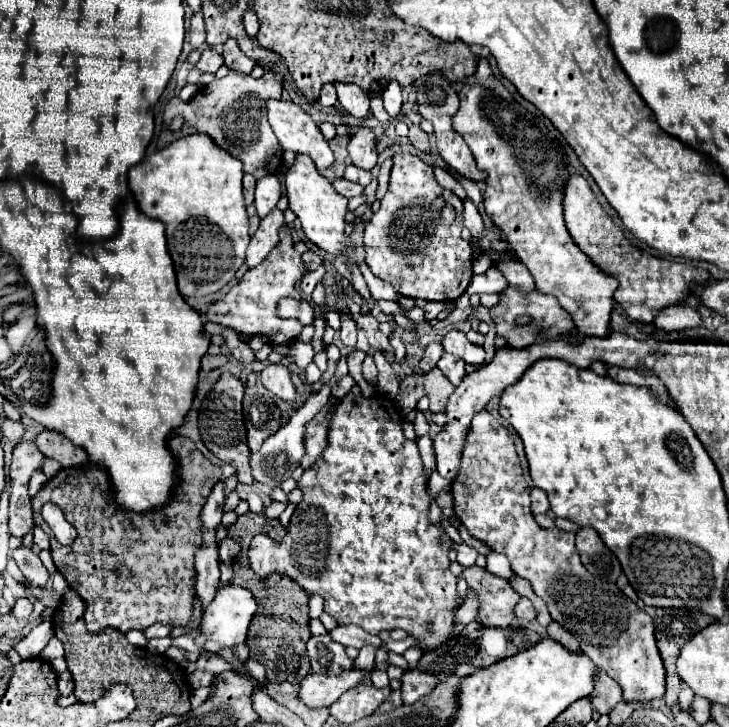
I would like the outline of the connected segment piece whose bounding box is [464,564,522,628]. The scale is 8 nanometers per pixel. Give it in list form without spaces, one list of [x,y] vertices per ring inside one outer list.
[[[476,564],[464,570],[464,578],[468,586],[478,592],[480,598],[478,622],[482,622],[484,626],[510,626],[510,622],[514,620],[512,608],[522,598],[510,586],[510,582]]]

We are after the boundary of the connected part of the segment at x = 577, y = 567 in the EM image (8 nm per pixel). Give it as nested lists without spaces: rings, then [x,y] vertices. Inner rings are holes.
[[[482,410],[472,418],[466,446],[462,454],[462,468],[452,482],[452,496],[454,496],[454,512],[460,522],[468,528],[470,536],[486,542],[494,552],[502,552],[508,556],[512,570],[530,580],[534,592],[548,604],[552,620],[560,622],[566,630],[576,634],[580,642],[580,650],[592,658],[592,662],[604,670],[610,678],[614,678],[622,690],[626,702],[652,702],[656,698],[664,698],[666,694],[666,680],[664,680],[664,666],[662,658],[656,648],[654,640],[654,624],[652,618],[638,610],[632,600],[628,600],[616,584],[602,582],[600,578],[592,576],[580,562],[580,556],[574,546],[574,534],[562,532],[554,528],[540,528],[534,520],[530,510],[530,486],[524,482],[522,468],[518,454],[514,450],[514,442],[510,432],[488,412]]]

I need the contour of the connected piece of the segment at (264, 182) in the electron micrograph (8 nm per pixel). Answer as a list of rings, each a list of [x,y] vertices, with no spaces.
[[[268,174],[268,176],[260,178],[256,182],[256,200],[254,200],[258,216],[264,218],[270,210],[274,210],[278,200],[280,200],[280,196],[282,196],[280,180],[274,174]]]

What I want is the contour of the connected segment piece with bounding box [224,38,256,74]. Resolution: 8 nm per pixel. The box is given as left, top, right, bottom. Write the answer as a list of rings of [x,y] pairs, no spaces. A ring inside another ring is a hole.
[[[230,38],[230,40],[224,44],[224,64],[226,64],[228,68],[232,68],[232,70],[250,74],[256,62],[254,62],[252,58],[248,58],[248,56],[240,50],[240,46],[238,46],[238,42],[236,42],[234,38]]]

